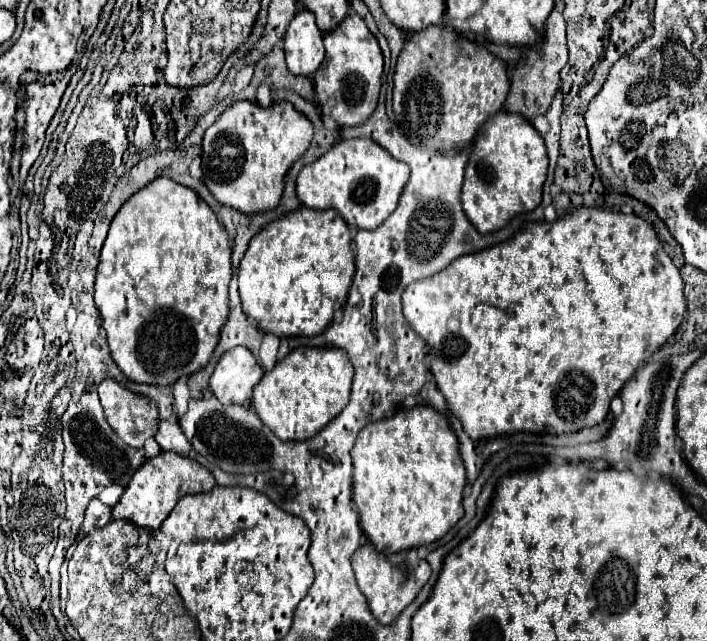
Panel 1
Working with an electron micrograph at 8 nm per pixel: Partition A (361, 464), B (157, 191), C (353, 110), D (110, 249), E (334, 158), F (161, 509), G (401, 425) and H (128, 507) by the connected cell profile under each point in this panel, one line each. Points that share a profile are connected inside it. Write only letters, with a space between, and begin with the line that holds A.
A G
B D
C
E
F H

